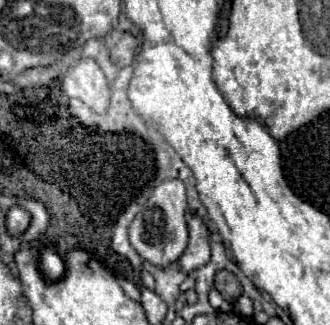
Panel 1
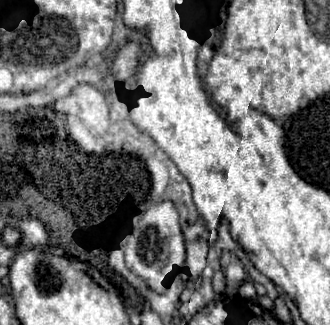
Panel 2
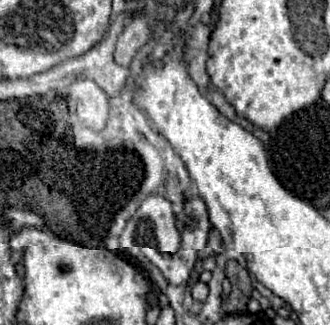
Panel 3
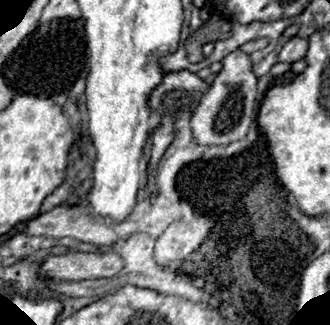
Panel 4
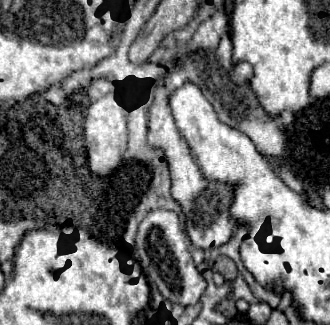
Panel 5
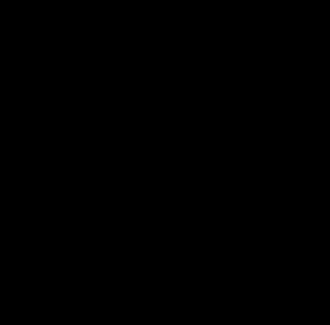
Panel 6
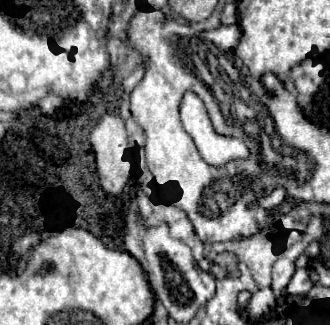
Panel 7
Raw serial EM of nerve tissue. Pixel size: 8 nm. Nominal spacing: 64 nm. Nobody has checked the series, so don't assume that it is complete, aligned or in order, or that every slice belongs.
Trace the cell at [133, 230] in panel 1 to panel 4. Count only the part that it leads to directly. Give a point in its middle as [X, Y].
[227, 107]

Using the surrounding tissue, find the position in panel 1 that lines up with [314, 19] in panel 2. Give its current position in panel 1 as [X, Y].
[309, 34]

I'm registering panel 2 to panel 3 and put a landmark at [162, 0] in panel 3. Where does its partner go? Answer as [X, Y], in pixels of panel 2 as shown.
[167, 14]

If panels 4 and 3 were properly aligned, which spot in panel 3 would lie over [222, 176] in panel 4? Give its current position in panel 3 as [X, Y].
[108, 202]

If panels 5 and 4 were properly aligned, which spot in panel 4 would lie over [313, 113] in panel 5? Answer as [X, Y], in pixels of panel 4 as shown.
[28, 88]

